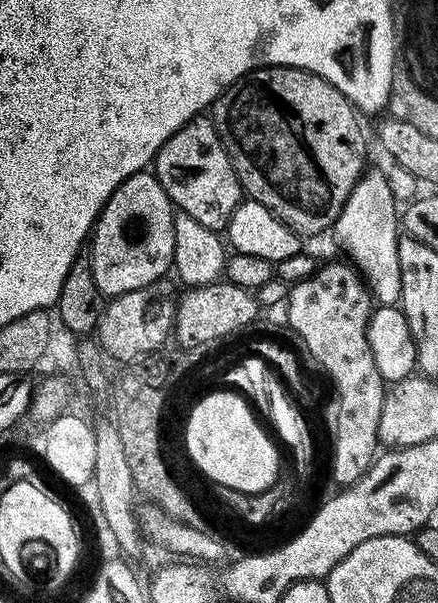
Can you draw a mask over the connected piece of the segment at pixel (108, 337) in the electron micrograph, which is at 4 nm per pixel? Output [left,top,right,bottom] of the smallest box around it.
[96,277,180,364]

